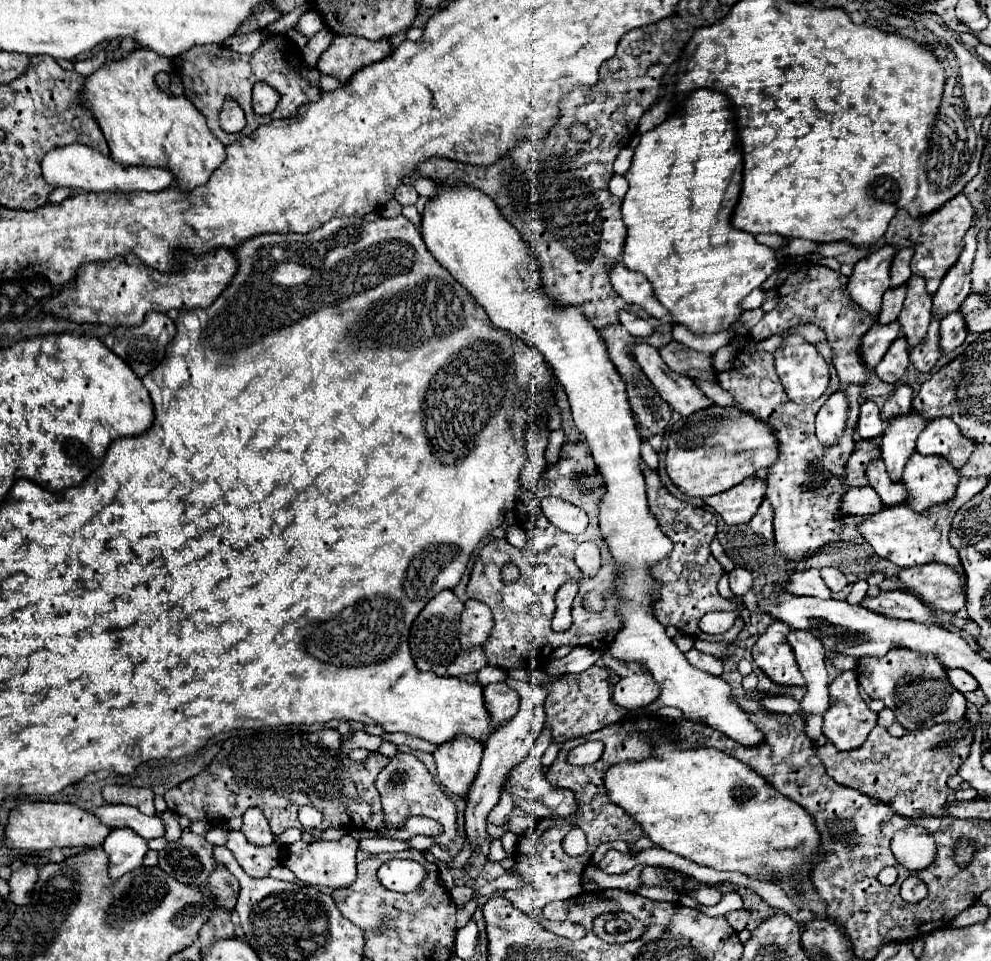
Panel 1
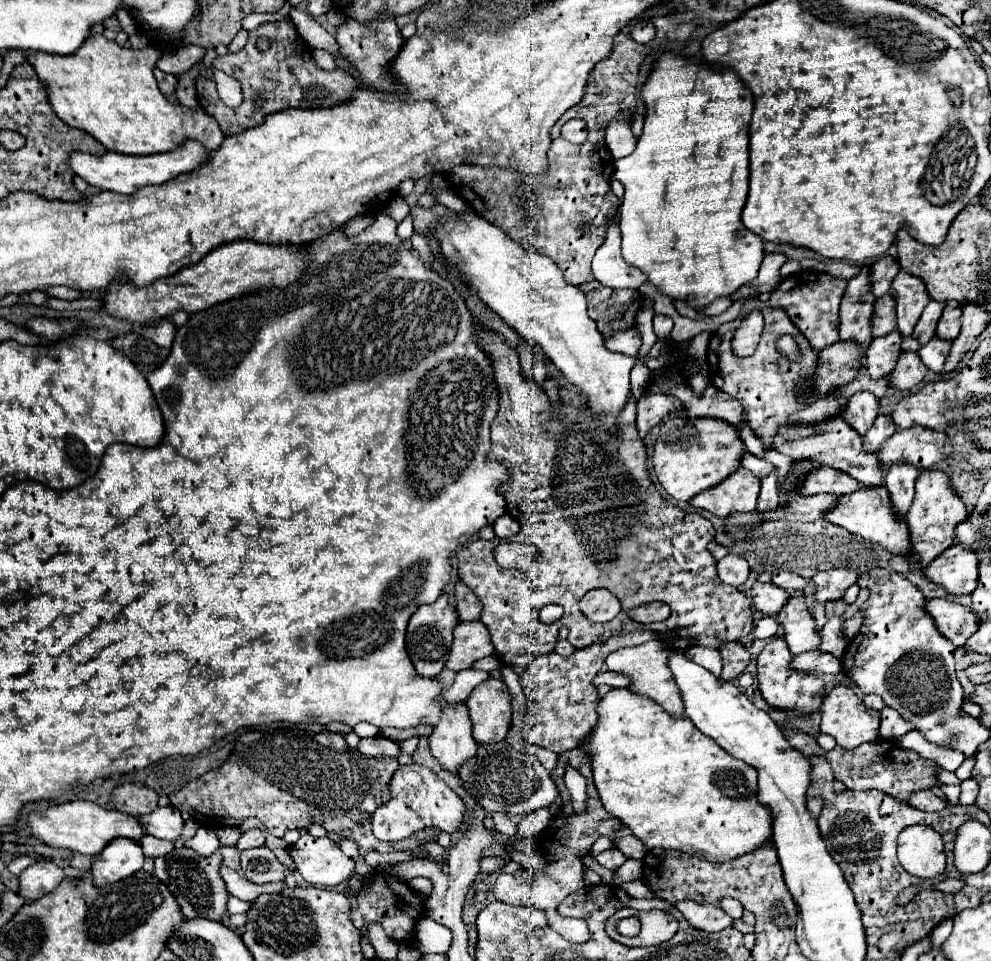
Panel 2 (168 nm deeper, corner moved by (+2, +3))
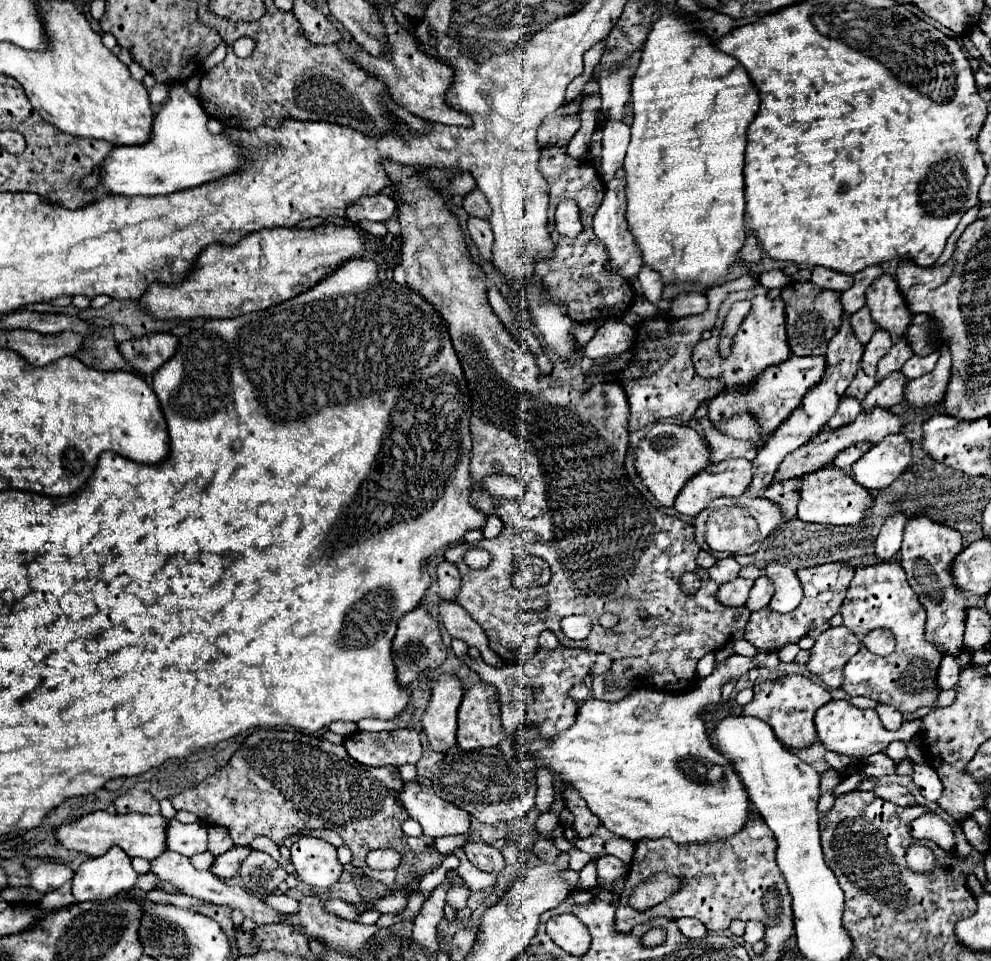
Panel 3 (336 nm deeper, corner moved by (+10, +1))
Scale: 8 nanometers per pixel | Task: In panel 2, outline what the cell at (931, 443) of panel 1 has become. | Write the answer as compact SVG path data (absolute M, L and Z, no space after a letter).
M923 426L913 428L897 428L891 438L887 438L881 448L877 448L877 458L881 458L883 472L893 462L909 462L913 466L931 468L939 460L951 454L951 440L937 430L929 430Z

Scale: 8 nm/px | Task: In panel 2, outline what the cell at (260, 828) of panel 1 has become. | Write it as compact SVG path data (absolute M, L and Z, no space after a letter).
M247 830L241 834L239 842L237 842L237 850L247 850L247 848L257 848L257 846L263 846L265 844L265 836L261 830Z

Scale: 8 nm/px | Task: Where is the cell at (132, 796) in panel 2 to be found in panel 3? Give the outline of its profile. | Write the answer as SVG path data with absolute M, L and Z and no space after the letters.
M129 788L115 800L115 810L119 814L139 812L139 814L159 814L159 802L149 794L137 788Z

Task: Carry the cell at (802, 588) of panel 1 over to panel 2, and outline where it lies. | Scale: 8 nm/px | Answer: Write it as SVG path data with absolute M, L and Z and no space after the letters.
M779 570L779 572L773 572L773 578L771 578L773 584L789 590L789 592L795 592L795 590L801 590L805 588L807 580L801 578L799 574L793 574L793 572L787 572L787 570Z

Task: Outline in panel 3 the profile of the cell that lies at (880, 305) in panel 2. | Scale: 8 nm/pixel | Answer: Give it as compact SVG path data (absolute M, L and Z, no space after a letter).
M863 306L859 312L855 312L851 316L851 326L853 326L853 332L855 332L857 340L863 342L863 344L867 344L869 338L873 336L873 332L877 330L877 324L873 322L871 312L869 312L867 306Z

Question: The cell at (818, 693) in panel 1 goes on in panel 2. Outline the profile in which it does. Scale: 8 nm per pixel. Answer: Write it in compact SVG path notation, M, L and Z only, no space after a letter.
M803 590L791 592L793 598L789 598L789 604L785 604L785 610L777 614L779 624L783 626L785 642L791 650L791 654L801 654L807 650L819 648L819 632L815 630L815 620L809 614L805 606L805 598L801 598Z

